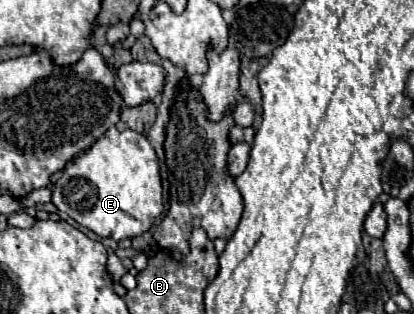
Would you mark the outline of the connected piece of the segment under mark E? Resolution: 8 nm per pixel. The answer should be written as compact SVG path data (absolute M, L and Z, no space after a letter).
M124 130L116 140L102 136L88 150L64 166L64 172L52 188L52 202L80 226L86 226L100 238L134 238L150 230L162 214L162 182L158 158L144 134Z

